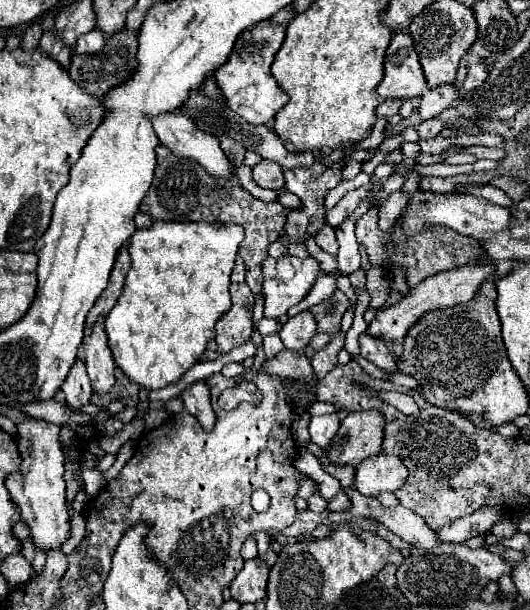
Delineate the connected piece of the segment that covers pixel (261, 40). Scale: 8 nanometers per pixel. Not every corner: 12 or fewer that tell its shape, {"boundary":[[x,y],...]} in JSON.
{"boundary":[[261,20],[215,72],[229,108],[269,124],[287,94],[269,72],[285,26]]}

